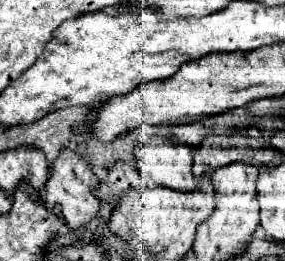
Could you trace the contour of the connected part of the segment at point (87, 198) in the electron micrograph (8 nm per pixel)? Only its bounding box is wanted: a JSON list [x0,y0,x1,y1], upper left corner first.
[41,150,101,230]

